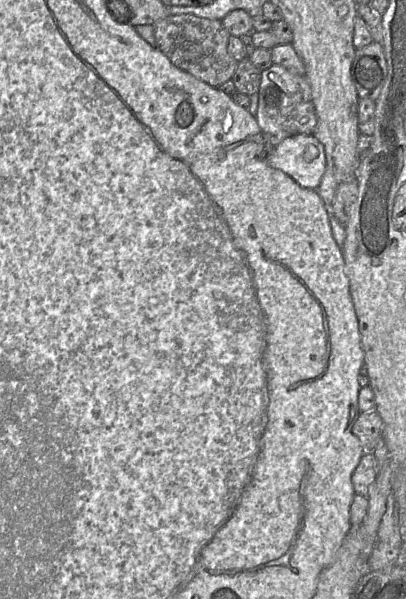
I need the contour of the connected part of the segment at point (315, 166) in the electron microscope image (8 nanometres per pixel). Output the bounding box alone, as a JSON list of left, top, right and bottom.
[267,134,326,190]

